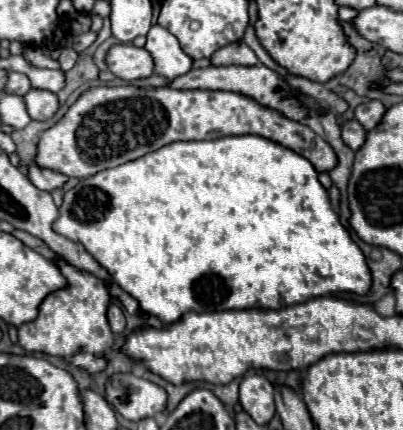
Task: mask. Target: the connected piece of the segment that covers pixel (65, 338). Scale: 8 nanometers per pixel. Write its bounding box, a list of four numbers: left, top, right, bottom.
[18,261,114,375]

